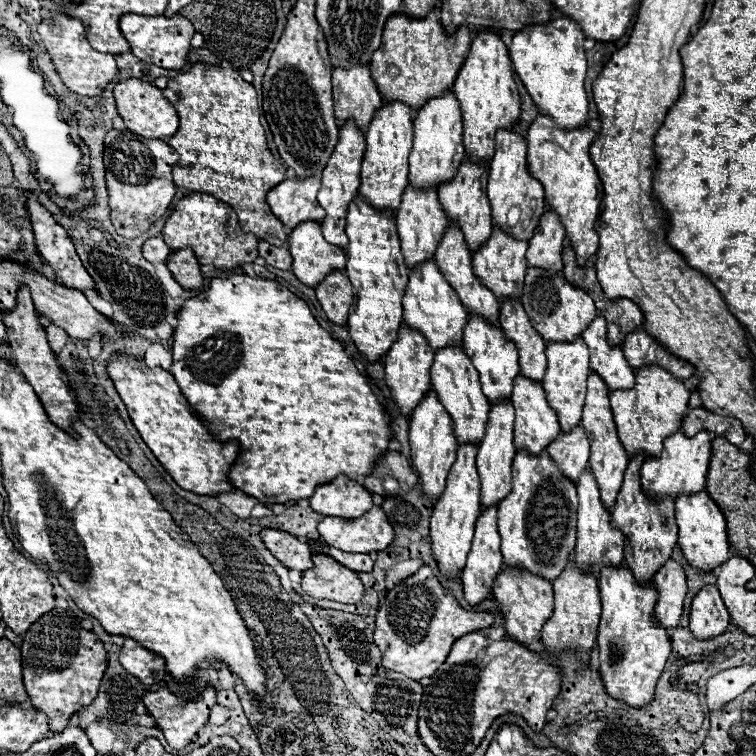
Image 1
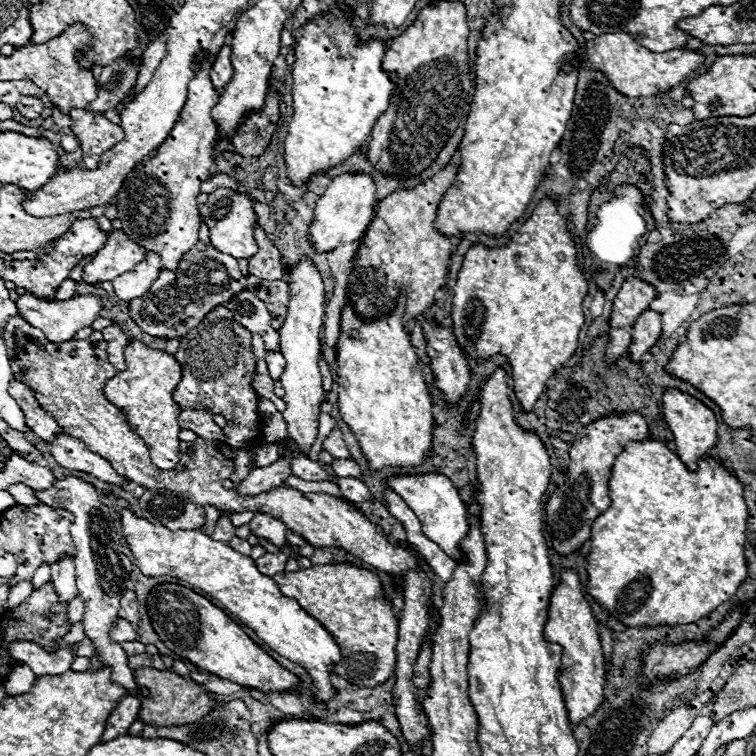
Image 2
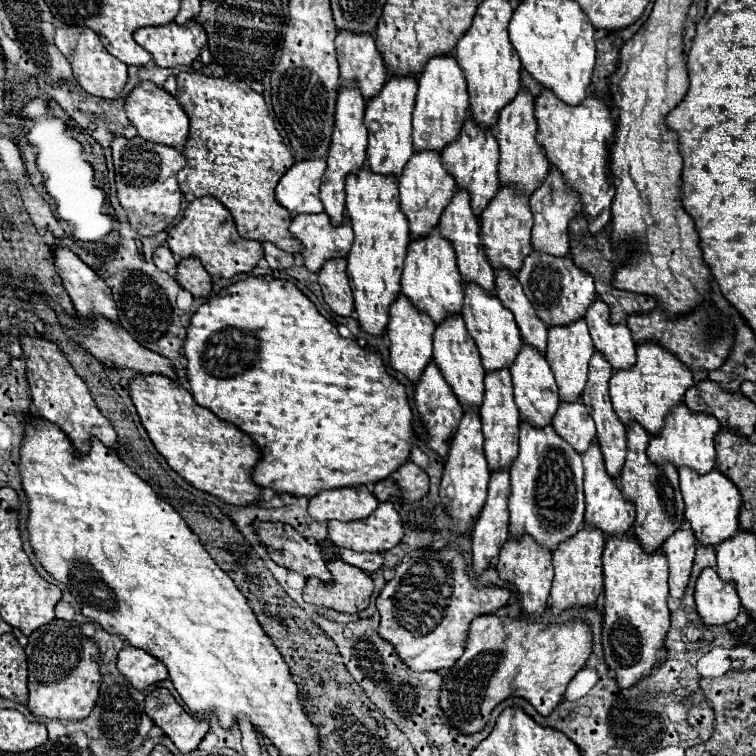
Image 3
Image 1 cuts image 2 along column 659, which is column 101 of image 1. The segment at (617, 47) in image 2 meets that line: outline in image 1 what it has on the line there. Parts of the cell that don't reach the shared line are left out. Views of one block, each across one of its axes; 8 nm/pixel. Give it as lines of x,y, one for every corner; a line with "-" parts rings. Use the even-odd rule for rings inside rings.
50,14
46,20
40,22
38,34
42,36
44,46
46,46
48,54
52,56
54,68
58,70
60,78
72,92
76,92
80,96
100,96
102,90
118,74
116,58
112,54
102,54
88,44
84,26
78,18
68,18
64,14

